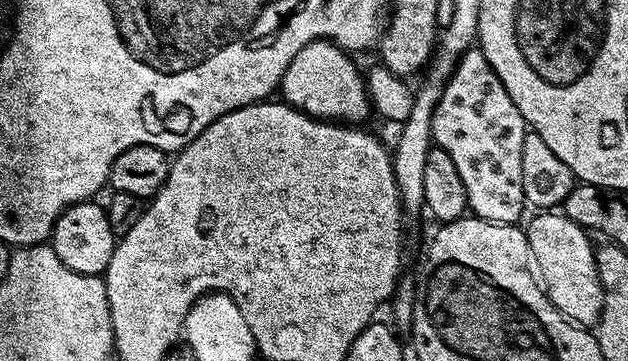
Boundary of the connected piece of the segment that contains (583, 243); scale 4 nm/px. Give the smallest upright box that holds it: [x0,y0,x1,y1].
[525,210,603,326]

